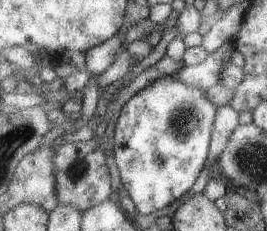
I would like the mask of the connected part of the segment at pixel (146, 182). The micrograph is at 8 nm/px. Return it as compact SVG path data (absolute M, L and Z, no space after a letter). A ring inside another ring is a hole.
M175 73L163 75L135 93L120 110L115 125L114 160L120 171L121 183L133 199L141 215L155 214L177 202L197 182L209 158L209 144L217 106L206 97L207 88L197 88L179 80Z

